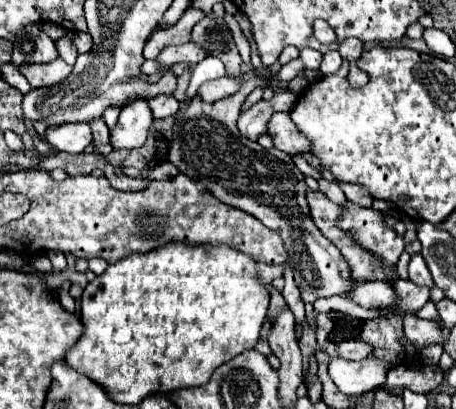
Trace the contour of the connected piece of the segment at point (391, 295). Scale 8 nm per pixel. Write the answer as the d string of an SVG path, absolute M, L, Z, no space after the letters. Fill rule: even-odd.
M367 281L359 283L353 293L349 293L351 301L355 301L361 307L389 307L399 301L395 287L387 281Z

